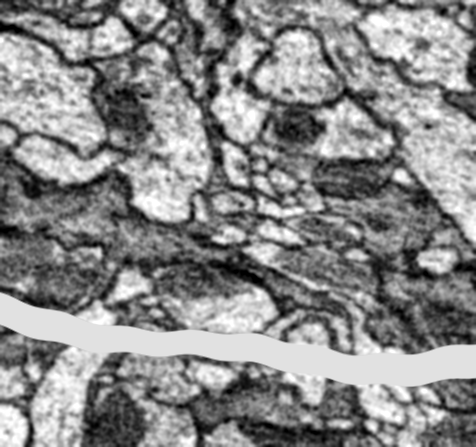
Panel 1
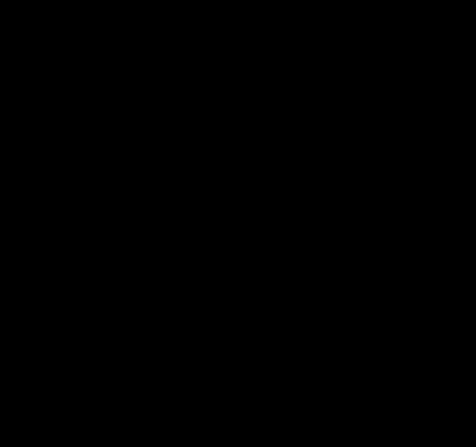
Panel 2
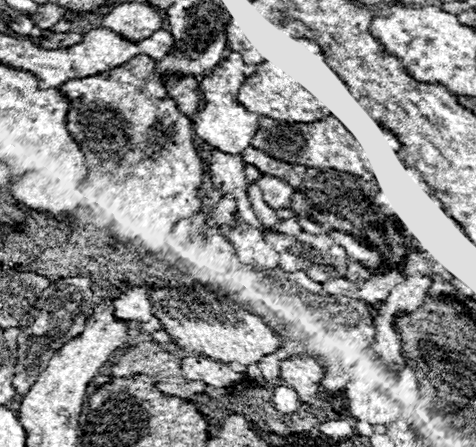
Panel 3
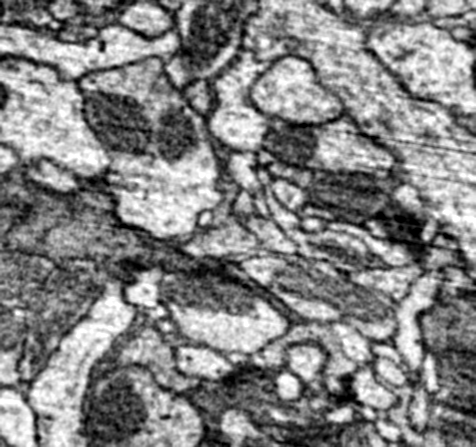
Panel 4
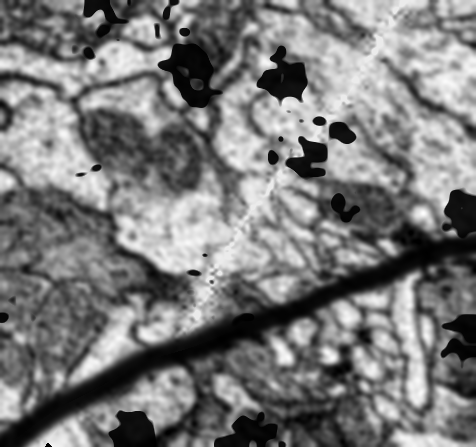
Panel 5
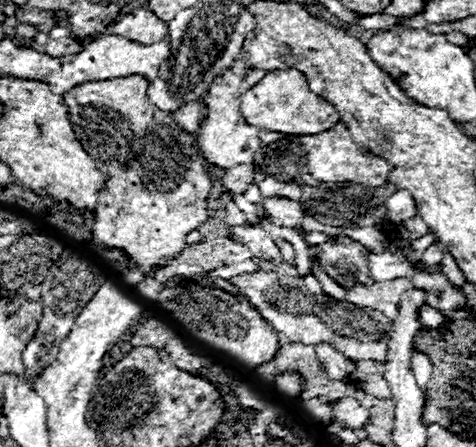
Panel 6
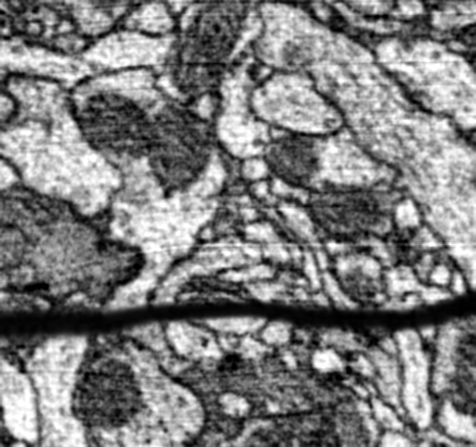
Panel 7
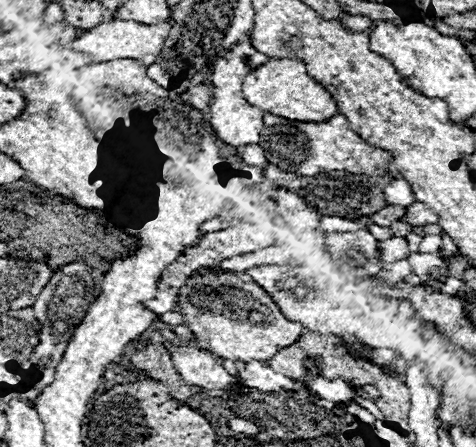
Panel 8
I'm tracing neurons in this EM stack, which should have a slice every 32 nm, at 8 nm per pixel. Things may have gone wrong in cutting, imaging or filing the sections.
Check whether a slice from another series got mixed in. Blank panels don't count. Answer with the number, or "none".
none

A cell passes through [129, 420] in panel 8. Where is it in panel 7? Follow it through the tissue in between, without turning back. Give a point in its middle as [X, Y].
[134, 410]

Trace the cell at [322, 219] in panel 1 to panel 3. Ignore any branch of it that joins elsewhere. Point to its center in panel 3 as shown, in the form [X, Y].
[321, 259]

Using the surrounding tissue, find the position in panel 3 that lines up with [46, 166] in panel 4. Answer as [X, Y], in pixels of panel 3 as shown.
[39, 182]

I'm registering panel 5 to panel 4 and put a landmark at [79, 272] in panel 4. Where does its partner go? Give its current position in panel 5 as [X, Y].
[81, 296]

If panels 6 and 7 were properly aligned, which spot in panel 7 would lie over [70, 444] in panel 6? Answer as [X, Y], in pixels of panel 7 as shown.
[61, 432]

